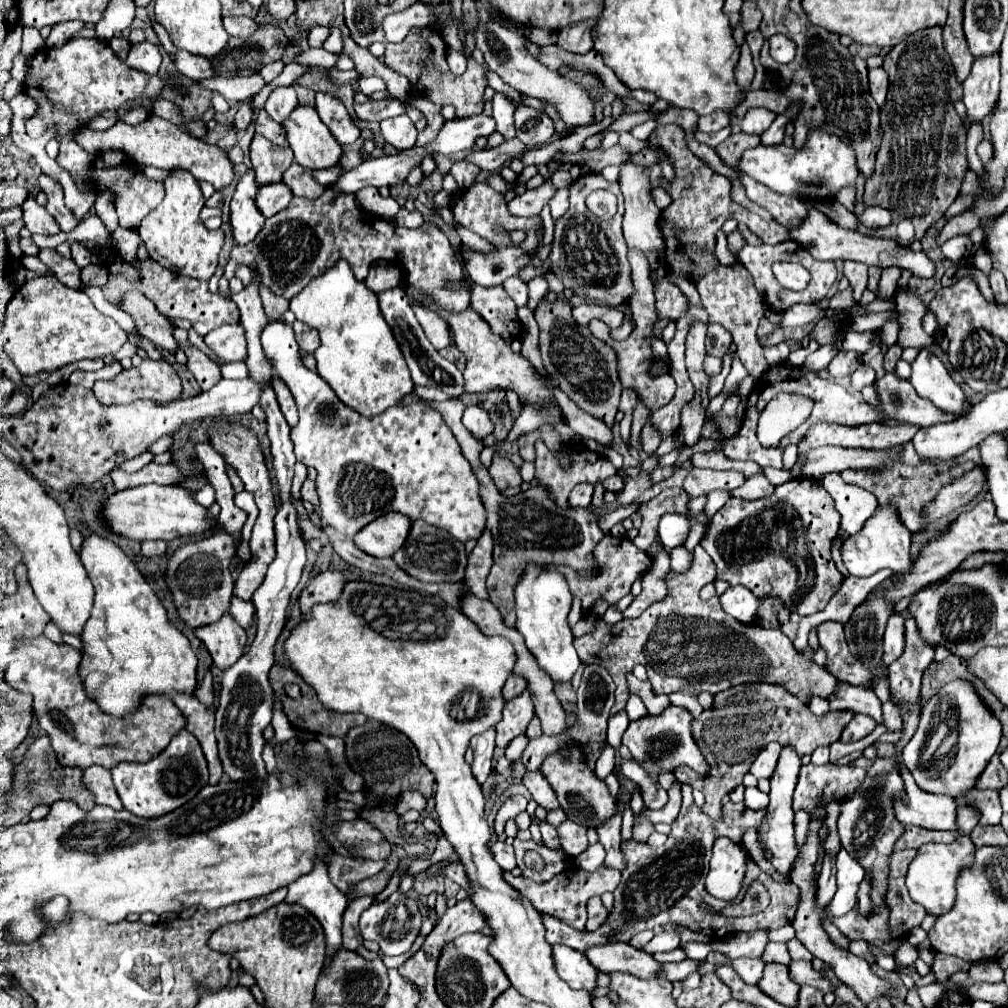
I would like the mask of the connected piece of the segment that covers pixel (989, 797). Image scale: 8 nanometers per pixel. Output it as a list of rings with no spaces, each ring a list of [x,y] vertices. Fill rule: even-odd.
[[[975,789],[975,791],[969,791],[963,799],[957,799],[959,805],[967,803],[967,805],[973,805],[979,809],[981,813],[981,825],[997,825],[1001,821],[1001,801],[999,801],[999,793],[997,791],[981,791],[981,789]]]

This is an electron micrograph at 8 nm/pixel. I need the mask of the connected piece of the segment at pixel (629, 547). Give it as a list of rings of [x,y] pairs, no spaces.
[[[603,537],[595,551],[593,551],[593,557],[595,557],[595,571],[591,575],[591,581],[585,581],[585,577],[581,577],[575,569],[567,567],[567,565],[559,565],[559,567],[549,567],[549,569],[557,569],[559,573],[565,575],[567,583],[569,583],[569,589],[575,597],[579,597],[583,601],[583,607],[591,607],[595,605],[595,601],[599,597],[605,597],[607,601],[611,603],[617,603],[621,597],[625,597],[629,591],[631,591],[631,585],[635,581],[635,577],[639,577],[641,573],[645,573],[649,567],[651,567],[651,559],[645,551],[639,551],[629,539],[617,539],[617,537]]]

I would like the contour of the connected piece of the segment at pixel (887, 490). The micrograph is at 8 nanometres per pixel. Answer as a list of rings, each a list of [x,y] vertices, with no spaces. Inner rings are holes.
[[[903,443],[903,453],[899,457],[899,461],[893,461],[891,465],[881,465],[876,469],[877,473],[874,475],[870,474],[869,469],[848,469],[841,473],[841,477],[846,483],[859,485],[873,493],[877,497],[879,505],[893,505],[897,509],[901,523],[905,523],[905,527],[911,533],[915,533],[915,529],[921,523],[921,511],[923,511],[923,505],[927,505],[927,499],[933,499],[943,485],[947,485],[947,483],[951,483],[951,479],[967,473],[971,467],[975,467],[973,461],[957,463],[955,459],[935,459],[935,461],[921,459],[911,443]]]

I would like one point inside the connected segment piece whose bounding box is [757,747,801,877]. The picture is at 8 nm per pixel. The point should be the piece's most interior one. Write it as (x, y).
(776, 832)

